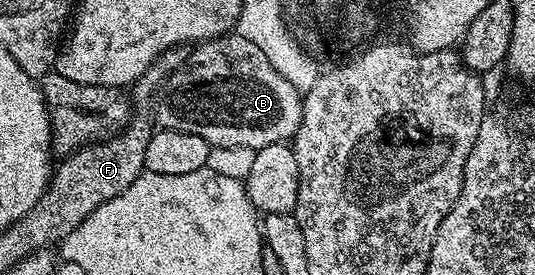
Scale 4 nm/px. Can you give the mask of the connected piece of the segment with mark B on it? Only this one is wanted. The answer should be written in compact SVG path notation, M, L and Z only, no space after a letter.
M227 34L218 36L214 40L201 41L195 48L198 49L167 78L166 85L162 88L162 97L158 100L158 112L156 111L156 124L159 129L167 128L168 130L180 130L184 134L200 134L200 138L204 138L213 147L250 147L257 150L264 146L293 141L302 117L303 93L298 92L296 86L292 86L292 82L284 78L284 74L276 74L272 62L268 62L268 54L264 54L260 46L248 42L248 38L243 36Z

